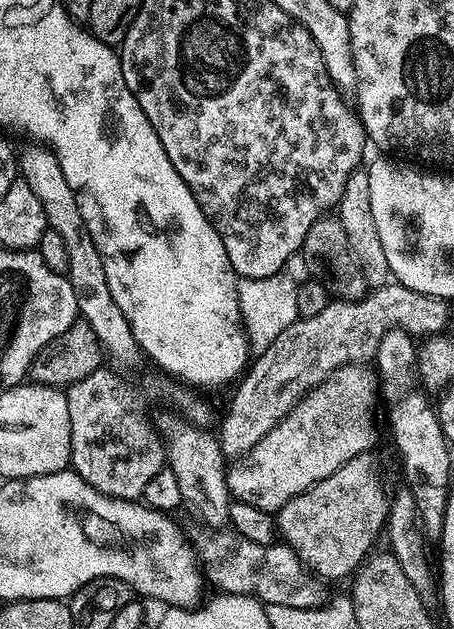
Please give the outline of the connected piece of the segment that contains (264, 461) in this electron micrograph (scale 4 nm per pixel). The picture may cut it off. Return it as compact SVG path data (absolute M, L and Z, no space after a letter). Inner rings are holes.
M347 364L334 370L312 392L307 392L254 450L231 461L226 472L229 493L237 500L250 502L250 506L258 506L258 510L275 514L290 498L322 482L322 478L330 478L350 458L371 453L376 444L372 403L377 389L373 373L366 369L364 364Z

